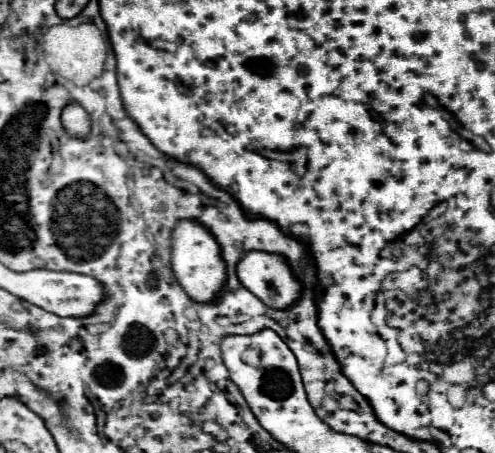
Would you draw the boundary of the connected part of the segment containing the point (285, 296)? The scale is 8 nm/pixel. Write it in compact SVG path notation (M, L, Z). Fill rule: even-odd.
M247 252L237 266L239 282L269 308L289 308L301 292L281 256L267 252Z

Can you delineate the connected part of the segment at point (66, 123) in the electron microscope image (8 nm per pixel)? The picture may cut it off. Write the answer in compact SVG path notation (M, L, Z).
M71 102L71 104L67 104L63 108L61 122L63 122L63 128L67 130L67 134L71 134L75 138L87 138L87 134L91 134L91 119L89 114L77 102Z

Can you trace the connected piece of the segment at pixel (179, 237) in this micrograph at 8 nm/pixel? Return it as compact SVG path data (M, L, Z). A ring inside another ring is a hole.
M181 220L177 228L173 230L171 266L177 276L177 282L197 302L209 302L221 292L221 284L213 284L213 278L227 278L225 262L221 260L221 252L219 252L219 244L207 232L207 228L203 228L199 222L193 222L193 220Z

